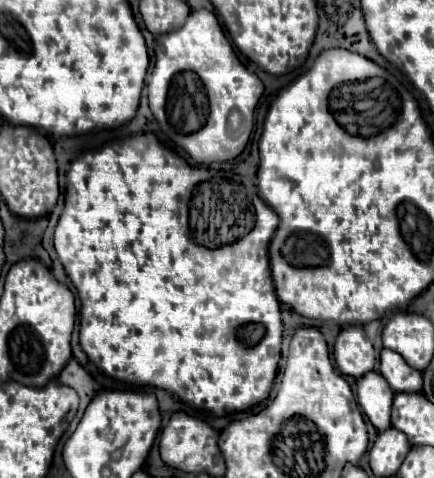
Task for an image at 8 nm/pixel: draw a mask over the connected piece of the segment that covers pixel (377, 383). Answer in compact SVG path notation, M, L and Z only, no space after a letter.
M371 370L357 382L357 400L371 420L371 424L381 432L391 426L391 402L393 402L393 390L381 378L379 372Z

